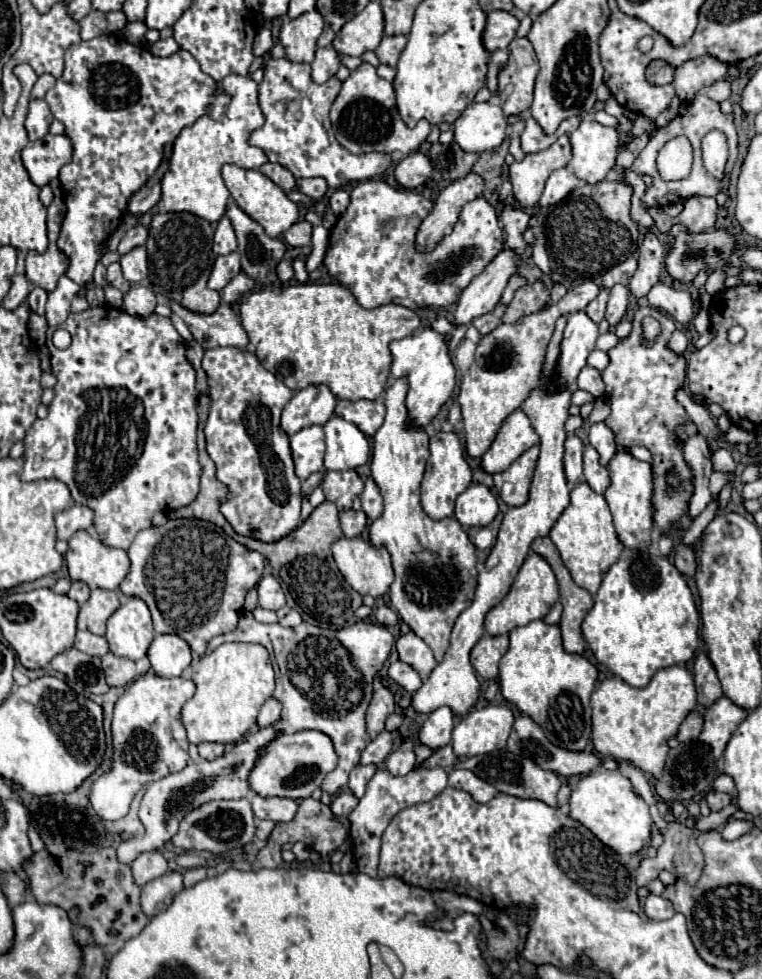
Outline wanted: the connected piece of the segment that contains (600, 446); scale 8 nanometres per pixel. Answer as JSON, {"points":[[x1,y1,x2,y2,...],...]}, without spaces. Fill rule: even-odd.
{"points":[[596,423,590,427,590,445,600,453,600,463,608,467,610,459,616,455,614,433,604,423]]}

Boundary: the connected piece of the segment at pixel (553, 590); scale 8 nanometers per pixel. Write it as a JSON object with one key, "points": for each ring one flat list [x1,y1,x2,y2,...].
{"points":[[530,553,526,557,524,565,520,567,520,571,518,571,508,595,500,601,500,605,496,605,496,607,492,607,488,611,488,615,486,615,486,631,490,635,494,635,494,637,510,633,514,627,528,625,530,621,542,619,556,601,558,601,558,583,556,583,552,567,540,555]]}

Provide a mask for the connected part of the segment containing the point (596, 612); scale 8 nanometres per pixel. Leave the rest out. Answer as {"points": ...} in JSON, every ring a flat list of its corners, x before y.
{"points":[[634,553,620,557,604,575,602,585,594,595,594,607,582,623,582,635,598,663,602,663,608,671,612,671,616,677,632,687,646,687,656,671,670,665,686,663,694,657,700,645,698,627,700,615,682,573,662,555]]}

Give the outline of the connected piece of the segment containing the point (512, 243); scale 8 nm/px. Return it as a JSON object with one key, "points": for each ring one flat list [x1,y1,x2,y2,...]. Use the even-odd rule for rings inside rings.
{"points":[[504,205,502,213,500,213,500,221,502,227,506,231,506,247,510,247,510,251,514,251,514,255,522,257,524,251,528,249,528,243,522,239,522,231,528,227,528,221,532,216,538,217,538,213,532,214,532,211,524,211,516,205]]}

